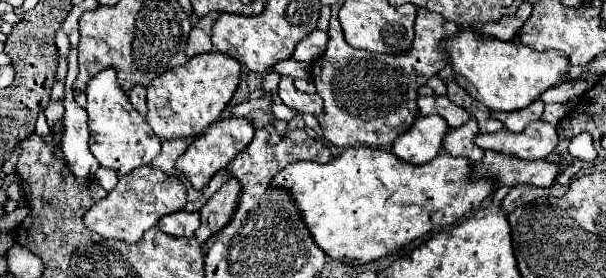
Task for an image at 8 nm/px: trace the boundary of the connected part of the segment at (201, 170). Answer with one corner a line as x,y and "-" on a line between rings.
224,118
224,120
218,120
212,126
208,126
208,130
186,148
186,152
176,162
176,170
184,172
184,176
188,178
188,182
196,190
202,190
218,170
228,166
228,162
232,162
232,158
244,146
248,146
252,136
254,136
254,126
246,118

